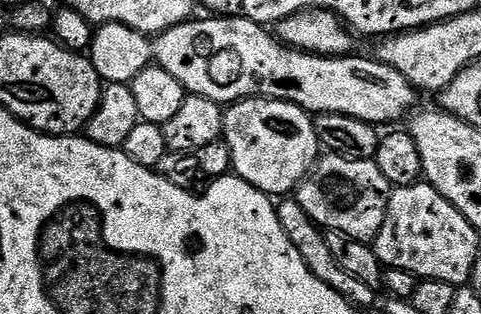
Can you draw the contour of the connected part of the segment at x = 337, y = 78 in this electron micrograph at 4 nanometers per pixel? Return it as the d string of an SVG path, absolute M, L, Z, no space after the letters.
M205 17L209 19L194 18L188 23L180 23L171 29L167 29L162 35L150 36L139 33L135 29L131 29L122 23L102 23L94 30L93 38L87 48L87 54L93 60L95 69L99 73L99 77L105 83L128 83L132 84L133 78L136 77L141 70L154 63L158 67L167 69L167 73L171 73L171 77L175 77L175 81L179 81L179 85L183 85L186 92L199 97L207 97L211 101L222 105L237 103L240 99L252 99L260 97L262 99L282 99L288 103L299 105L303 110L312 113L314 116L330 115L331 113L339 113L347 117L355 117L359 121L367 121L374 125L382 125L381 123L393 123L389 125L397 125L401 118L404 120L418 106L417 98L419 92L417 88L412 87L403 77L403 73L399 73L395 69L391 69L386 63L378 61L376 58L370 59L353 59L354 57L326 57L323 55L310 55L308 51L299 51L292 47L286 47L284 43L278 41L272 34L269 35L262 24L255 21L247 21L246 19L238 19L236 17Z

